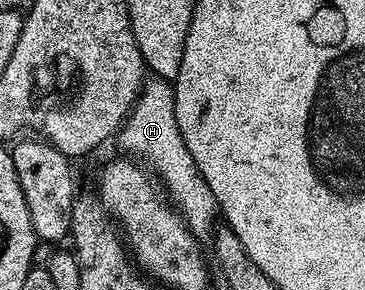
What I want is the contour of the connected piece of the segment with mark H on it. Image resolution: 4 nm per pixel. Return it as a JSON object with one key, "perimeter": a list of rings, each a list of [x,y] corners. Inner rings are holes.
{"perimeter":[[[146,79],[115,140],[116,143],[121,143],[121,148],[125,151],[122,153],[144,162],[152,169],[157,179],[165,185],[173,207],[180,212],[194,236],[204,238],[214,231],[213,219],[218,219],[219,216],[215,194],[211,194],[211,186],[207,186],[203,174],[199,174],[199,166],[195,166],[195,158],[191,158],[191,150],[187,150],[183,134],[179,134],[179,122],[175,122],[173,84],[170,81]]]}

